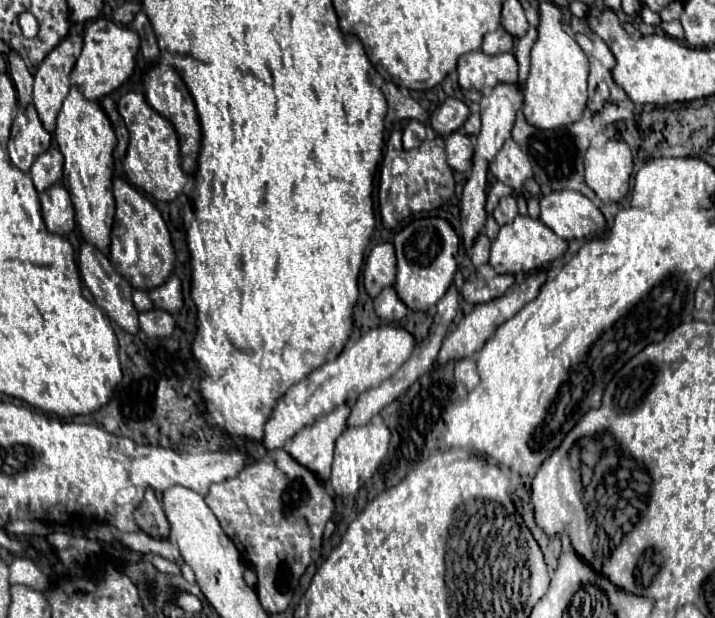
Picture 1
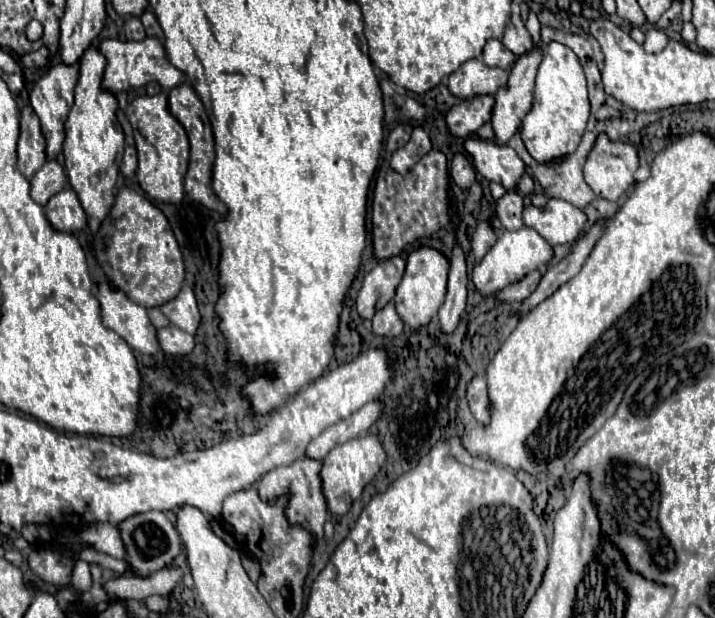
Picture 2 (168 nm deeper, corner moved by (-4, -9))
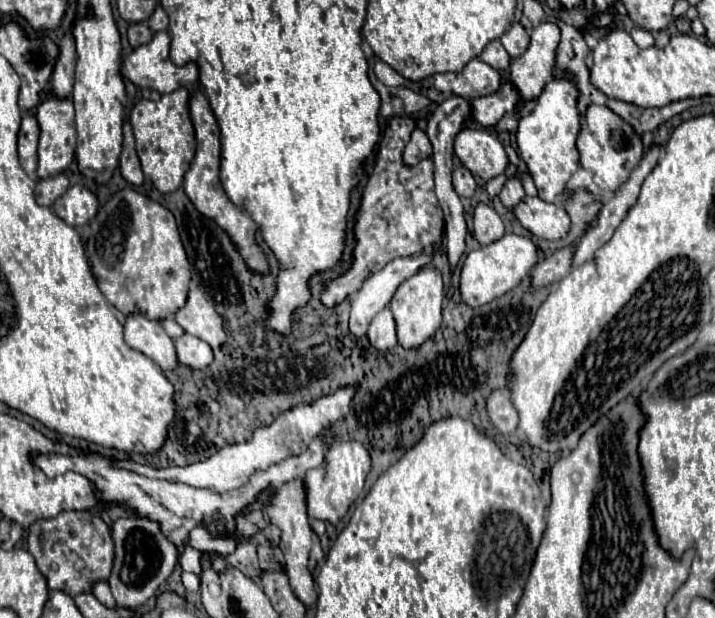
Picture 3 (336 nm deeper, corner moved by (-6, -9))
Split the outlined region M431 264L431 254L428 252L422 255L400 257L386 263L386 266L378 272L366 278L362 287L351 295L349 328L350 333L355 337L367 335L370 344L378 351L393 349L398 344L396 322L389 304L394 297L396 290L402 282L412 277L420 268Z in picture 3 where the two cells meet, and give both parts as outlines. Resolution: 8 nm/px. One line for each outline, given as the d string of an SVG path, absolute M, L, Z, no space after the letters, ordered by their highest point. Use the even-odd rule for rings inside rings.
M428 252L422 255L400 257L386 263L386 266L378 270L378 272L366 278L362 287L356 293L351 295L351 305L349 328L350 333L355 337L367 335L370 326L370 321L376 317L376 314L384 308L389 307L391 298L394 297L396 290L402 282L412 277L420 268L431 264L431 254Z
M390 307L378 312L370 321L367 338L373 348L378 351L393 349L398 344L396 322Z

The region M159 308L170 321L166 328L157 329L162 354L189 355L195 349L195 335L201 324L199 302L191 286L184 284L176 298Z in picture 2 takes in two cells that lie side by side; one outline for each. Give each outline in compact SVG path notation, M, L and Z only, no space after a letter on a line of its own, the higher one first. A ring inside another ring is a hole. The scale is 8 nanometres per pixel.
M184 284L176 298L159 308L170 321L170 325L177 326L188 334L196 335L201 324L201 312L191 286Z
M169 325L166 328L157 329L157 337L164 356L183 357L195 349L195 335L188 334L177 326Z

